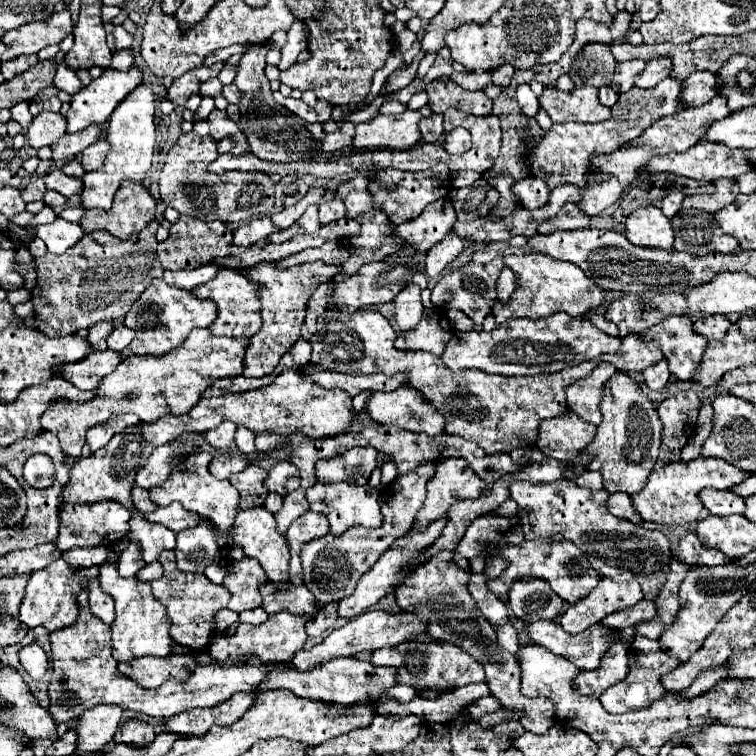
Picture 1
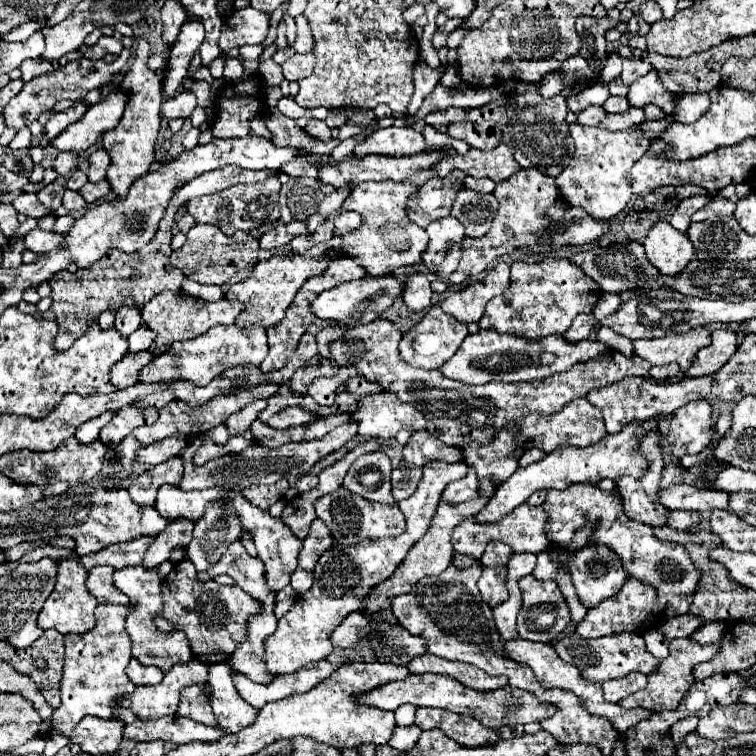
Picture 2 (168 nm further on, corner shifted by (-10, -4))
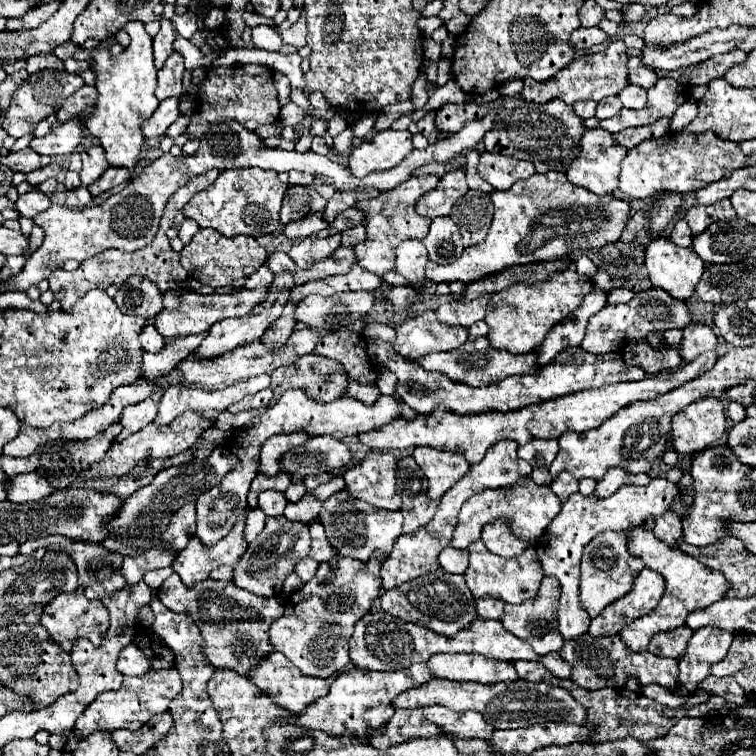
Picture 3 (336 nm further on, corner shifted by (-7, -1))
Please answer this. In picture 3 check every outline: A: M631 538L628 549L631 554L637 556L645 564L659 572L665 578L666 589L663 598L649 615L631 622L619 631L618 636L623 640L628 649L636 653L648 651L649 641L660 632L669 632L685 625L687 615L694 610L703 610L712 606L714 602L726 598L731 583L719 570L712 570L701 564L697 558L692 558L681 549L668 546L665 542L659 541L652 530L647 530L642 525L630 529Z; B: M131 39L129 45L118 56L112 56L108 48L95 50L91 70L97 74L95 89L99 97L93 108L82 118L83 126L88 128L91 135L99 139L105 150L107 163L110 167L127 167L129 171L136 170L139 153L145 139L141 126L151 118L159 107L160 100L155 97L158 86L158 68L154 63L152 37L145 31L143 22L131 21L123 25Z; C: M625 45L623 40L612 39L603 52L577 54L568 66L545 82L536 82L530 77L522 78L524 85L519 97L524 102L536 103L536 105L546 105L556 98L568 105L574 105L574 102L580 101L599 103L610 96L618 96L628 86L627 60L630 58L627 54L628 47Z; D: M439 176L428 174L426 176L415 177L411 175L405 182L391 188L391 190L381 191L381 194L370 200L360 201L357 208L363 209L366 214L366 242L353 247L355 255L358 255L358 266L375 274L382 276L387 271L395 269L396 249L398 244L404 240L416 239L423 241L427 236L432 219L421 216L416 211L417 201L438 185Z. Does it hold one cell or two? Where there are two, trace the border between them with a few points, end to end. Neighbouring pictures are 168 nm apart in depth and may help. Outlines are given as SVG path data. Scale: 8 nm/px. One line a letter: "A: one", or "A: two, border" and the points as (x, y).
A: one
B: one
C: one
D: one

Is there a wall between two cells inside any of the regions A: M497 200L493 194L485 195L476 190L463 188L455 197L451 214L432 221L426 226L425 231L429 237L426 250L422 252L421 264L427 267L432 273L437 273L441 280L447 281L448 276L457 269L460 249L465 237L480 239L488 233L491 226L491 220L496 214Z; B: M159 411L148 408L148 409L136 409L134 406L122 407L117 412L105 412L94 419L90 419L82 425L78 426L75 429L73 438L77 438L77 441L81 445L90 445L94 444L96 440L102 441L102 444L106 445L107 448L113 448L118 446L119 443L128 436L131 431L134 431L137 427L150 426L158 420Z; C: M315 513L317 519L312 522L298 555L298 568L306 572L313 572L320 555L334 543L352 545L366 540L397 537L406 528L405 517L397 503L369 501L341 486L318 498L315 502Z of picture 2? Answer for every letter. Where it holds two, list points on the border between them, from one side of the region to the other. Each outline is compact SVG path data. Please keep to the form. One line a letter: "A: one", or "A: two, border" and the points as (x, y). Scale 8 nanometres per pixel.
A: two, border (450, 214), (464, 227), (465, 236)
B: two, border (115, 412), (99, 430), (99, 439)
C: two, border (317, 518), (330, 531), (334, 542)

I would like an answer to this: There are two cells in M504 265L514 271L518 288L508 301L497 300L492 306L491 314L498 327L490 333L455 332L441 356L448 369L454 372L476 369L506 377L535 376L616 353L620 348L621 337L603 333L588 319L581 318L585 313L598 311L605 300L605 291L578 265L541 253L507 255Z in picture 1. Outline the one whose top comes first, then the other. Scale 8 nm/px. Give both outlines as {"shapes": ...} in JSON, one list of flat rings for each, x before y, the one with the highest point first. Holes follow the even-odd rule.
{"shapes":[[[530,253,521,256,507,255,504,257,504,265,514,271,518,278,518,288,512,292,508,301,497,300,492,306,491,314,498,325,508,319,525,318,534,321,561,312,578,317,593,310,598,311,605,300,605,291,596,286,595,281,588,278,584,271,573,263,541,253]],[[561,312,534,321,525,318,508,319,490,333,484,330,455,332,441,358,444,365,454,372,476,369,506,377,535,376,561,371,603,354,616,353,621,341,621,337,603,333,588,319]]]}

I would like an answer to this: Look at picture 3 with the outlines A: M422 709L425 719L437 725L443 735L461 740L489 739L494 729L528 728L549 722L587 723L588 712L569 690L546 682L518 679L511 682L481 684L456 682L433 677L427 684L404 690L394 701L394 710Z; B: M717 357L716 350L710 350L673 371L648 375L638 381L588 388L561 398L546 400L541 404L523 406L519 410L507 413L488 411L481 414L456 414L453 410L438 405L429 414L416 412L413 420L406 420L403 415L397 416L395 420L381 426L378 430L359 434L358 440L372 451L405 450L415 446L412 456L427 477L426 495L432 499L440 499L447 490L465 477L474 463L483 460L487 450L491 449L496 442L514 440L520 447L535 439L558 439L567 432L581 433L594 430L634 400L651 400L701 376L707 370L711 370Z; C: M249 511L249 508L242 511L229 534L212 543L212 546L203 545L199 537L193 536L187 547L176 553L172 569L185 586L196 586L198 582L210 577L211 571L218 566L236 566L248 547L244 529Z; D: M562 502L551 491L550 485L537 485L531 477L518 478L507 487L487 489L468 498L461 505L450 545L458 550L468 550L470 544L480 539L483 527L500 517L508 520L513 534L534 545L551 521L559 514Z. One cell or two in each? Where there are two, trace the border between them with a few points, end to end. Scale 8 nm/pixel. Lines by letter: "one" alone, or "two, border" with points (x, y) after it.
A: two, border (421, 708), (424, 705), (439, 704), (456, 710), (475, 709), (493, 729)
B: two, border (416, 447), (428, 444), (439, 449), (459, 450), (471, 465)
C: one
D: one

